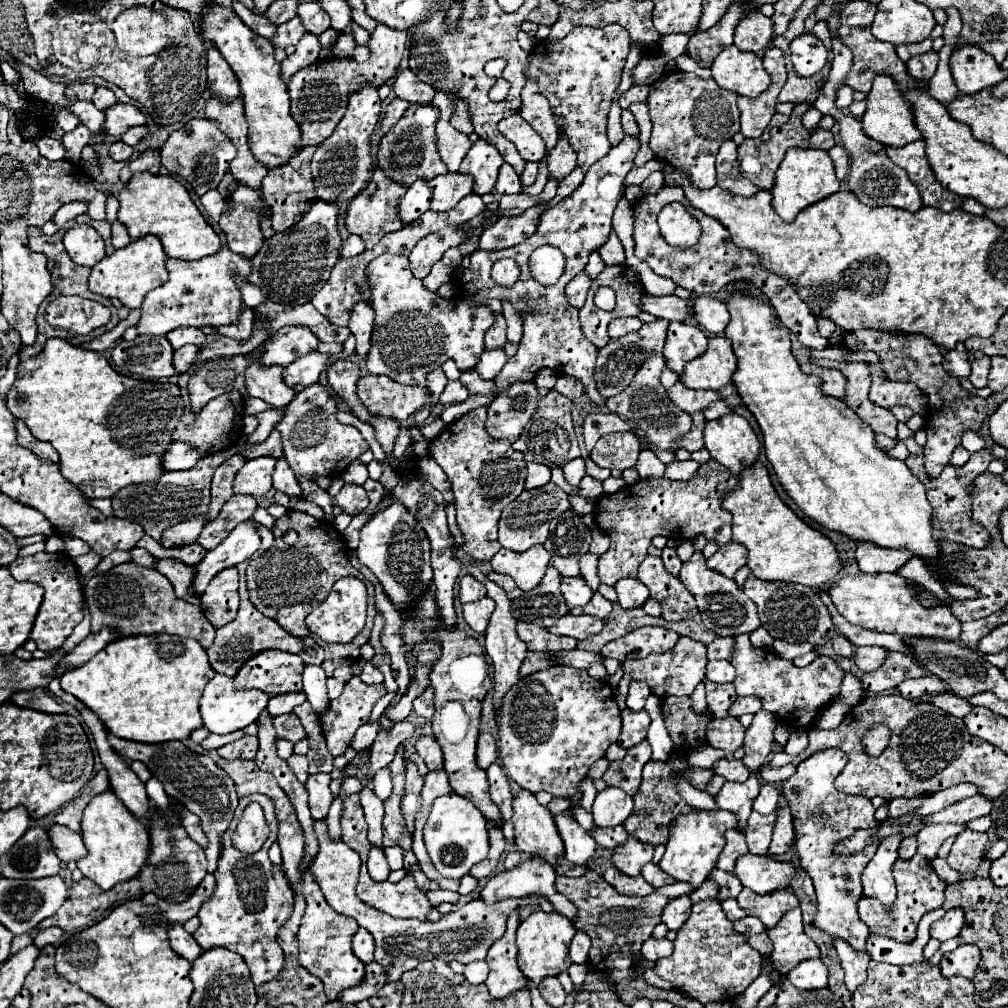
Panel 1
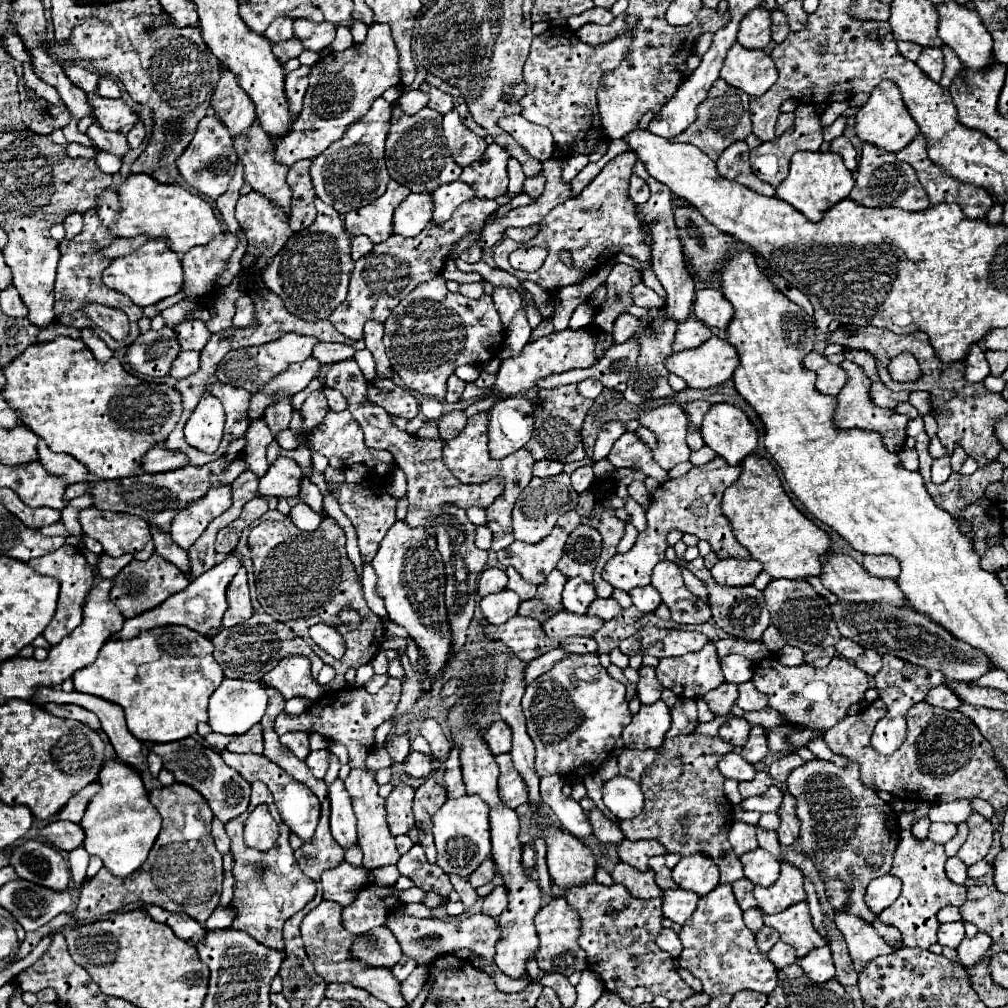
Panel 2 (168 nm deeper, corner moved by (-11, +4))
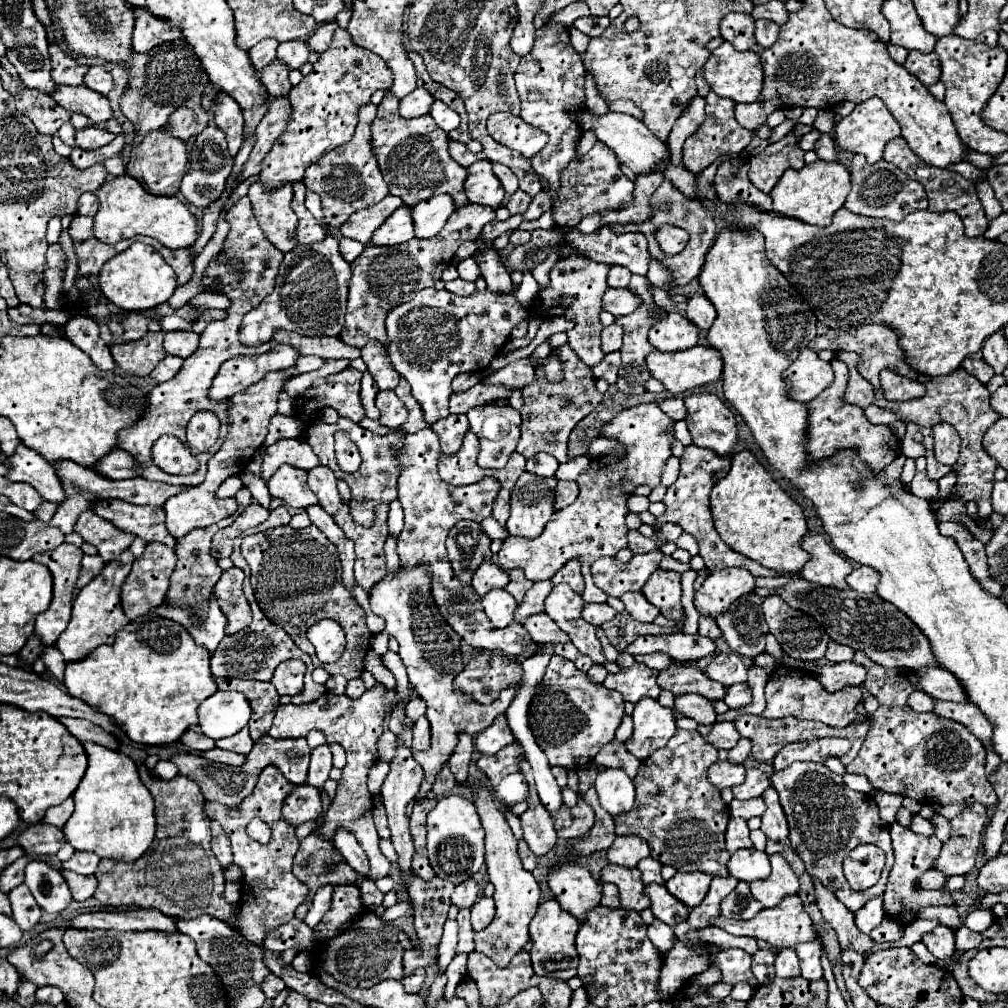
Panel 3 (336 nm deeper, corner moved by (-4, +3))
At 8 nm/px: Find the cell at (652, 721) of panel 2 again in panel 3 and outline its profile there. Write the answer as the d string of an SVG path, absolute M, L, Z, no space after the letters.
M645 697L635 705L633 723L635 731L625 745L637 759L647 759L653 751L665 747L677 731L673 711L651 697Z

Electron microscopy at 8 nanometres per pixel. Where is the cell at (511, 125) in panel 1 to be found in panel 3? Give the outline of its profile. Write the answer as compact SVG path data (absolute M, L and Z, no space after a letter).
M493 113L487 123L487 131L497 143L523 153L527 159L535 157L547 143L547 133L525 123L511 113Z

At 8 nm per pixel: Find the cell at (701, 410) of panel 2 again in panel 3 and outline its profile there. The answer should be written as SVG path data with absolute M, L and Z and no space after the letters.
M665 397L665 399L659 399L657 405L661 407L663 413L667 413L673 421L679 421L685 417L685 405L683 405L683 399L679 397Z

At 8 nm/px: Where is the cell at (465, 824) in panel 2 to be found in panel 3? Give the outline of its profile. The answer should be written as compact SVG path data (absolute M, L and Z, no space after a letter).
M459 795L441 797L435 809L427 815L427 853L435 875L445 881L451 881L453 885L471 879L485 863L483 837L485 831L481 827L473 801Z

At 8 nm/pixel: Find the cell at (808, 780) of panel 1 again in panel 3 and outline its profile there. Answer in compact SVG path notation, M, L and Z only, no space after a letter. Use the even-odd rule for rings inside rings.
M791 763L791 765L787 765L787 767L779 769L779 771L773 771L771 785L777 789L777 793L781 797L781 807L785 811L785 815L787 815L787 821L789 821L789 841L791 841L791 847L797 851L797 855L805 863L805 869L807 869L807 873L811 877L817 877L821 883L825 883L825 887L829 887L837 895L837 899L845 907L849 907L849 911L853 911L853 913L859 911L869 899L885 893L887 875L889 875L889 871L893 867L893 849L891 849L891 837L889 837L889 823L881 823L881 817L877 815L877 805L873 803L873 799L869 799L869 795L851 791L843 783L841 775L829 771L821 763ZM861 843L875 843L877 847L881 847L885 851L885 855L887 855L887 863L883 867L881 879L873 887L869 887L867 891L859 891L857 893L845 881L845 875L841 871L841 859L851 849L855 849Z

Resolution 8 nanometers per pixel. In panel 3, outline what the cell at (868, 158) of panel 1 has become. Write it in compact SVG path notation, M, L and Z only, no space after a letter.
M855 155L851 161L851 193L847 195L845 207L867 217L887 217L891 221L903 221L909 213L927 209L927 193L919 181L909 179L899 167L893 167L893 163L879 161L875 165L869 165L863 155Z

